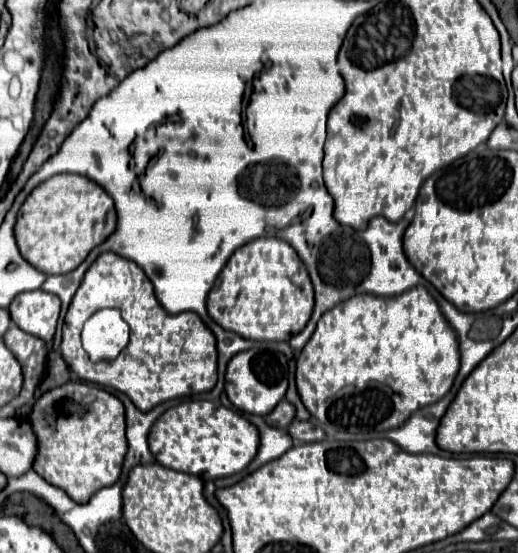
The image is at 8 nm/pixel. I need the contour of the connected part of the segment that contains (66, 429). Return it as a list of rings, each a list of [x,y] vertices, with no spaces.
[[[68,381],[60,387],[54,387],[42,393],[34,401],[28,419],[32,423],[32,431],[36,433],[36,441],[38,441],[38,455],[36,455],[36,461],[32,463],[32,469],[48,483],[64,489],[70,499],[74,499],[76,503],[88,503],[98,489],[118,481],[128,445],[124,435],[124,429],[126,429],[124,405],[112,393],[94,385]]]

